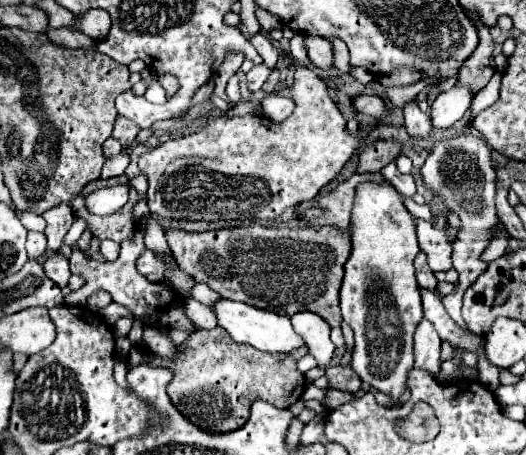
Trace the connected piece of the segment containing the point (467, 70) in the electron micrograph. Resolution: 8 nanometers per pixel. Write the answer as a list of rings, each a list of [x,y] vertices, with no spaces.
[[[472,18],[474,24],[478,26],[478,34],[480,34],[480,44],[478,48],[474,50],[474,54],[462,64],[462,70],[458,72],[458,84],[466,84],[466,88],[470,88],[474,94],[480,92],[488,82],[490,78],[494,76],[494,68],[490,66],[490,56],[492,56],[492,36],[490,36],[490,30],[480,24],[476,18]]]

